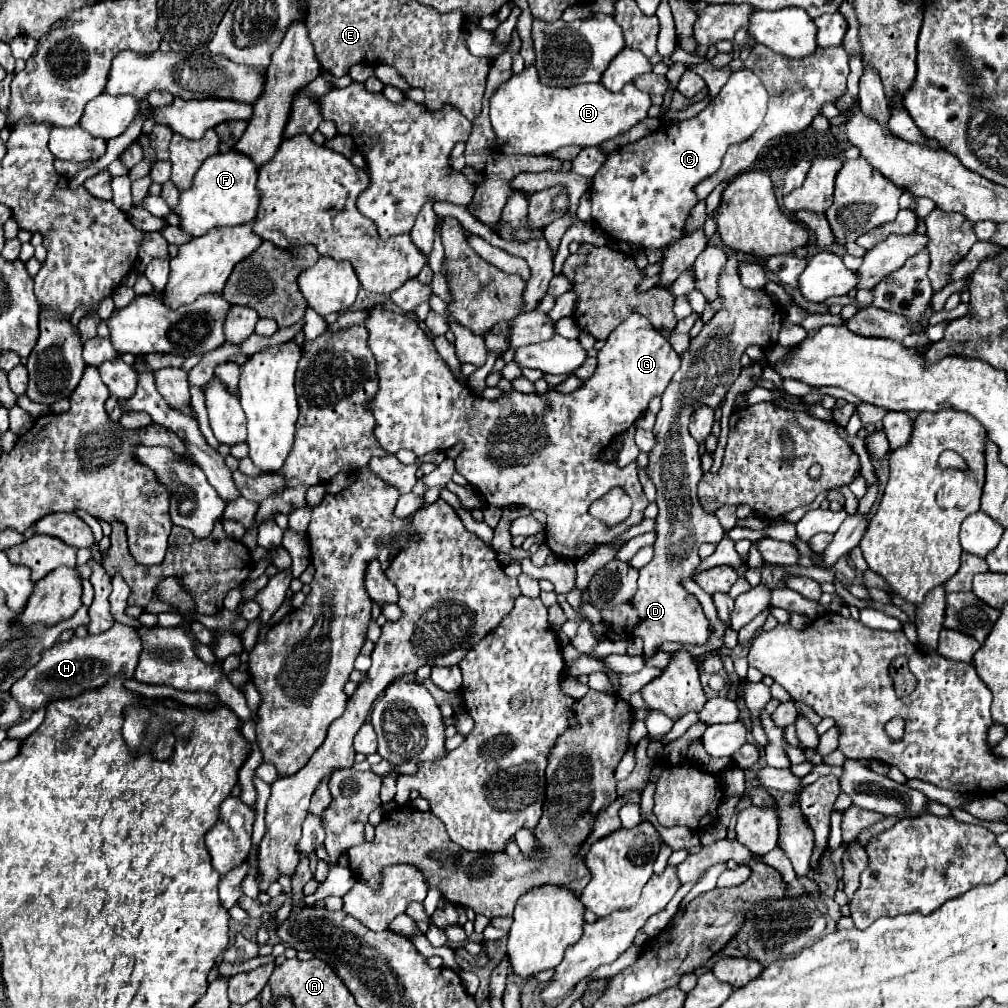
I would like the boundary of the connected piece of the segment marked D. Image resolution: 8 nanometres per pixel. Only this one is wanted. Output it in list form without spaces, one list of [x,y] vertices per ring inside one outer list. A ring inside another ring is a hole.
[[[729,257],[727,265],[723,267],[723,273],[719,277],[719,295],[725,299],[723,309],[719,309],[715,313],[715,317],[703,327],[703,331],[691,339],[691,347],[689,351],[681,357],[681,367],[679,371],[673,375],[669,387],[665,389],[663,397],[661,397],[661,411],[657,413],[657,423],[655,423],[655,437],[657,437],[657,445],[653,447],[653,451],[649,453],[649,475],[653,485],[657,487],[657,507],[659,507],[659,515],[657,515],[657,541],[653,545],[655,549],[655,557],[651,559],[651,563],[647,563],[643,569],[639,569],[639,589],[635,593],[635,597],[627,603],[621,605],[613,605],[609,609],[601,609],[601,619],[605,625],[611,627],[623,627],[631,637],[639,637],[643,639],[643,653],[645,655],[653,655],[655,649],[665,643],[665,641],[675,641],[675,643],[685,643],[685,645],[705,645],[709,641],[709,619],[705,617],[701,603],[697,601],[695,595],[691,595],[685,587],[683,587],[683,579],[689,579],[697,565],[701,563],[697,549],[701,543],[717,543],[719,537],[723,537],[723,527],[719,525],[719,519],[715,515],[703,513],[699,499],[697,499],[697,483],[699,477],[703,475],[701,471],[701,461],[699,461],[699,445],[697,441],[691,437],[687,423],[691,413],[699,407],[699,405],[709,405],[709,407],[717,407],[719,401],[725,397],[727,389],[731,387],[731,383],[737,379],[737,373],[741,371],[741,355],[745,353],[745,349],[749,345],[759,345],[761,349],[777,343],[779,337],[779,311],[777,305],[769,305],[769,295],[761,289],[747,289],[741,285],[739,277],[737,277],[737,259]]]

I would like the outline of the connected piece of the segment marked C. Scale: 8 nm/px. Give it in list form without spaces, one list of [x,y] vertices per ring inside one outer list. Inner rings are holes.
[[[749,69],[735,71],[717,97],[693,119],[671,123],[635,143],[607,155],[591,183],[591,217],[611,239],[623,239],[643,249],[665,249],[685,235],[689,211],[695,207],[695,187],[711,177],[729,145],[745,141],[763,121],[767,91]]]

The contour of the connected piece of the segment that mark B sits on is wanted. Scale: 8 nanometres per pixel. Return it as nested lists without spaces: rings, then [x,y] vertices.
[[[525,67],[495,91],[491,99],[491,125],[497,133],[499,151],[505,155],[549,155],[563,145],[591,147],[615,139],[643,121],[651,105],[651,95],[639,91],[633,83],[627,83],[619,93],[609,91],[601,83],[555,89],[539,83],[535,67]]]

